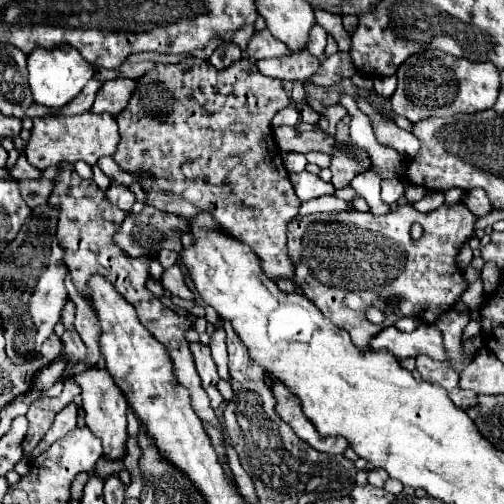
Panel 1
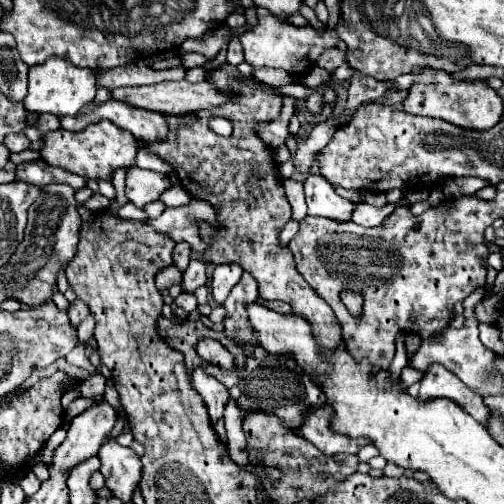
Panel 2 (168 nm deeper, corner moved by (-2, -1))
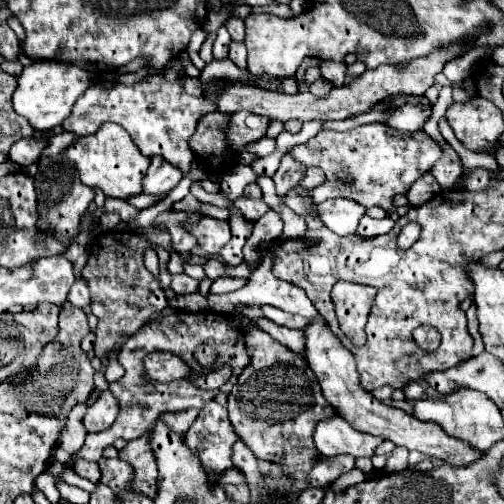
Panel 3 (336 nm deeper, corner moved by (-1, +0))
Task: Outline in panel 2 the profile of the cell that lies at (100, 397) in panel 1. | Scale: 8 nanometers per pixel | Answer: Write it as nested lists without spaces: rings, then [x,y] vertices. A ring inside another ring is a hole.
[[[112,439],[100,447],[98,457],[104,463],[104,467],[100,467],[104,485],[116,499],[120,499],[122,503],[130,503],[134,491],[140,487],[140,457],[130,451],[130,447],[122,447]]]

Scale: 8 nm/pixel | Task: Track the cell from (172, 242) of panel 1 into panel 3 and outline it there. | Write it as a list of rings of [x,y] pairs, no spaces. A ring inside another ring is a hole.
[[[203,214],[195,222],[191,218],[185,218],[183,226],[189,234],[197,238],[197,244],[207,254],[217,254],[231,240],[231,230],[227,220],[217,220],[213,216]]]

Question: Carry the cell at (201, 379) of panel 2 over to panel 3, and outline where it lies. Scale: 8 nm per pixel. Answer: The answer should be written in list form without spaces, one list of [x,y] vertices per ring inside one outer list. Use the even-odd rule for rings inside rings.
[[[217,400],[207,404],[187,430],[185,438],[187,446],[191,446],[191,450],[201,458],[211,482],[219,478],[219,472],[233,466],[231,446],[235,444],[237,434],[229,422],[227,410],[219,406]]]

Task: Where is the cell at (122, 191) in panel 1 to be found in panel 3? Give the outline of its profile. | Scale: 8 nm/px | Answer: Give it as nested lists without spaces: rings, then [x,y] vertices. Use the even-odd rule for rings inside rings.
[[[151,158],[151,166],[147,176],[143,178],[143,192],[145,194],[167,194],[171,192],[183,174],[175,170],[169,162],[163,162],[163,158]]]

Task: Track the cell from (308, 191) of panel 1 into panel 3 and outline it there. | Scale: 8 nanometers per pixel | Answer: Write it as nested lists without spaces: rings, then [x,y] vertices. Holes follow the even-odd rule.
[[[329,198],[317,204],[317,214],[329,230],[343,236],[357,230],[359,218],[365,214],[365,208],[355,200]]]

